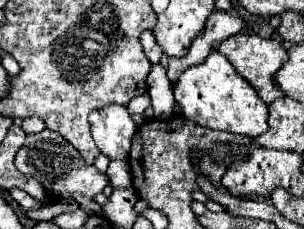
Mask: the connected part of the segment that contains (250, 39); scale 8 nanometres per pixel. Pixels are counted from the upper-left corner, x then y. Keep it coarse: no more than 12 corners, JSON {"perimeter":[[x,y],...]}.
{"perimeter":[[235,34],[217,46],[265,104],[279,98],[271,70],[287,62],[279,40]]}

